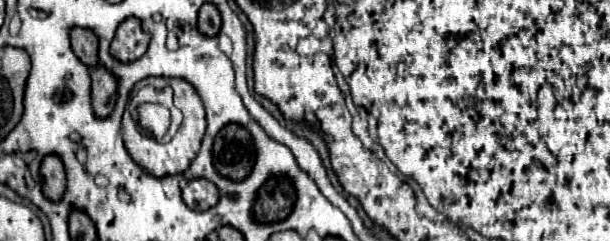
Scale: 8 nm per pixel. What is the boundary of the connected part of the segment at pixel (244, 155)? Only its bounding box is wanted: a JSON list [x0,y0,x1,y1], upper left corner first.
[213,125,255,181]

